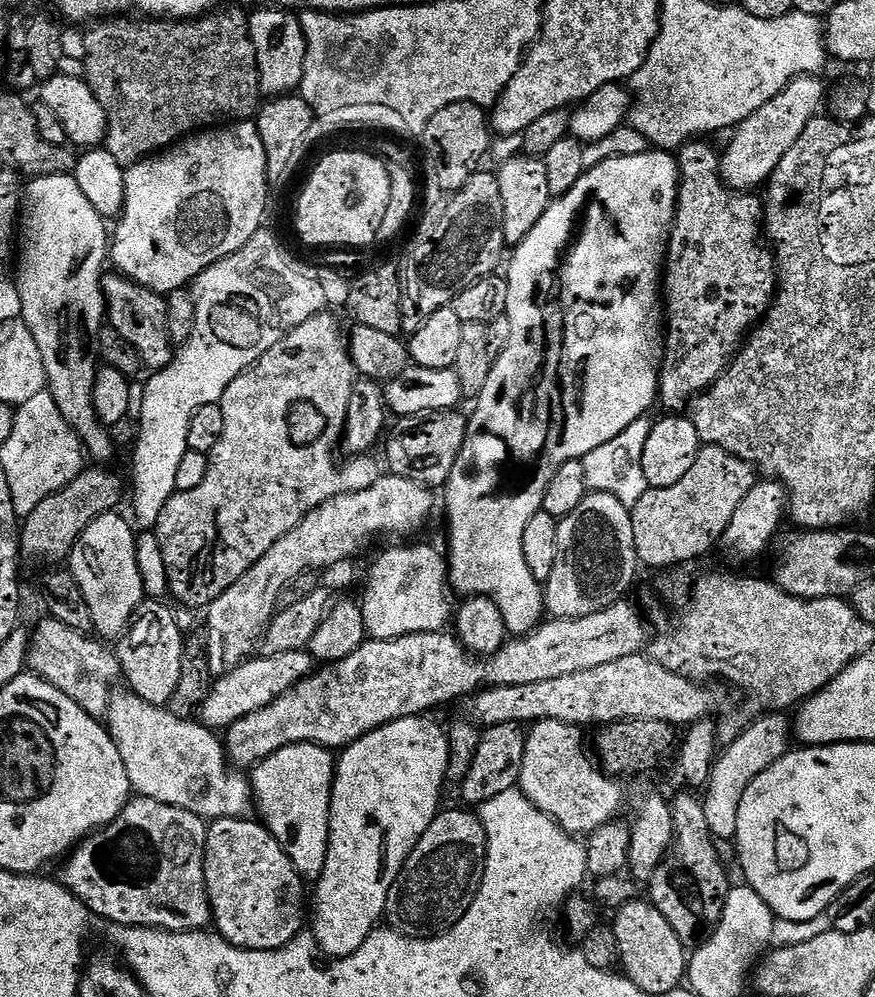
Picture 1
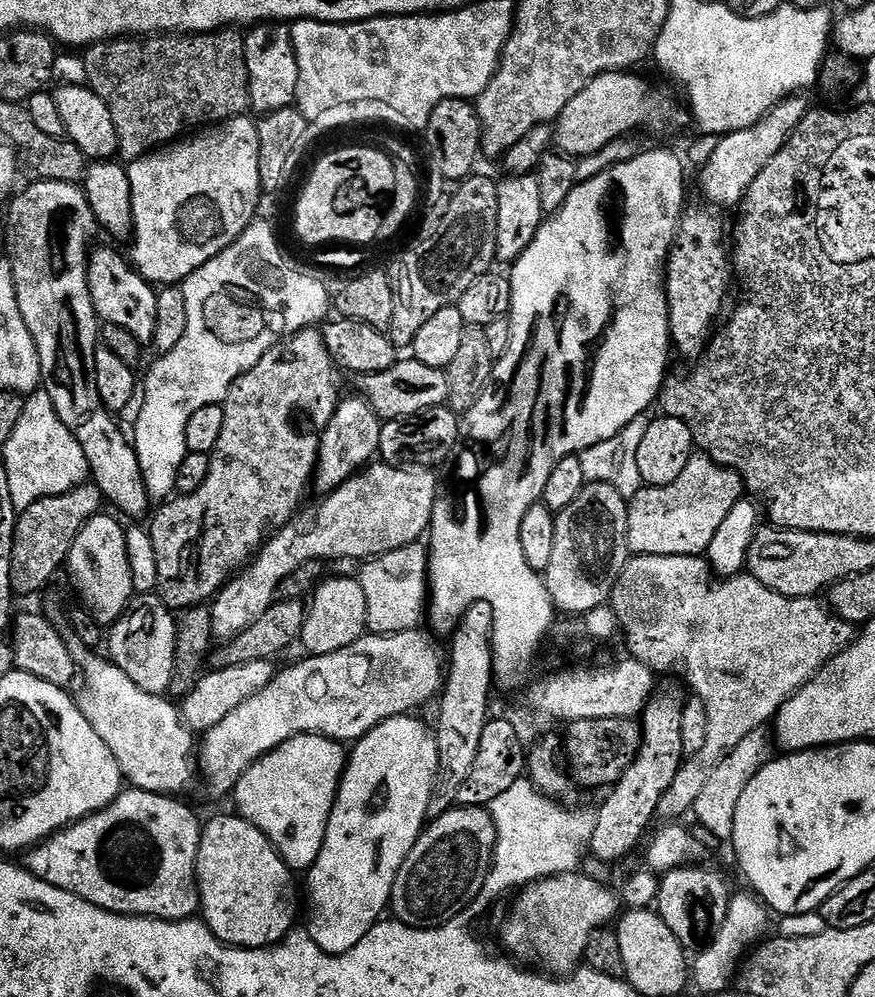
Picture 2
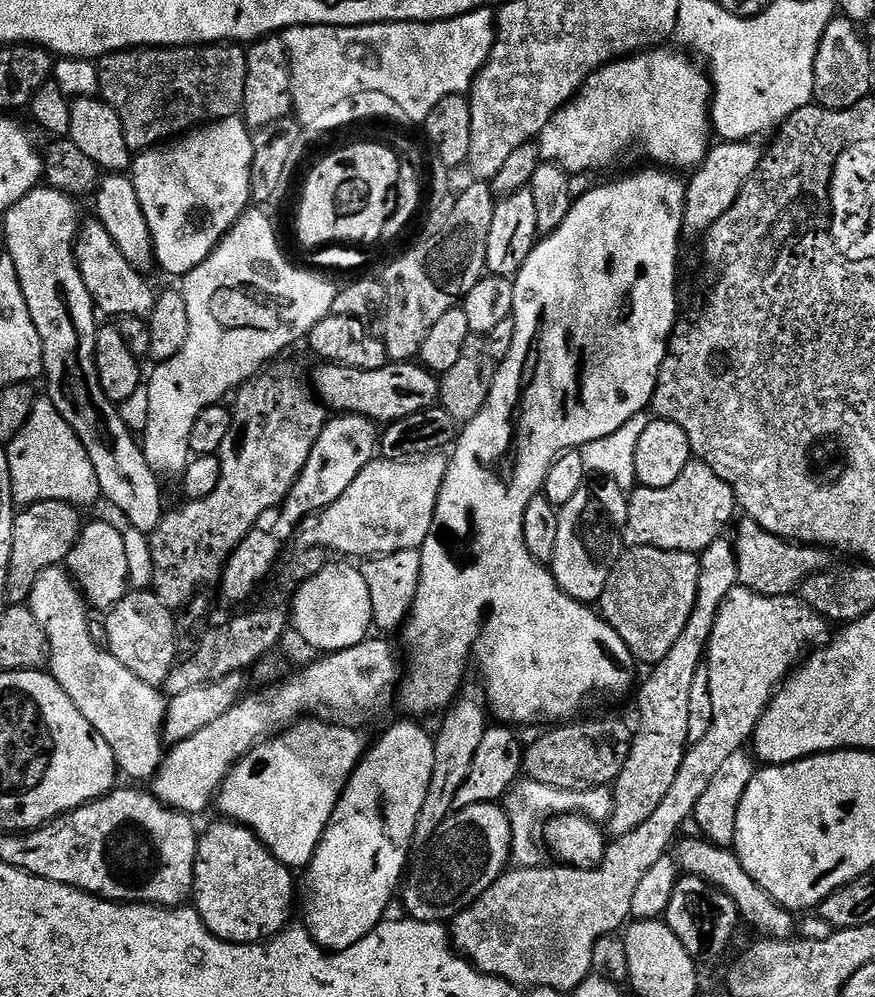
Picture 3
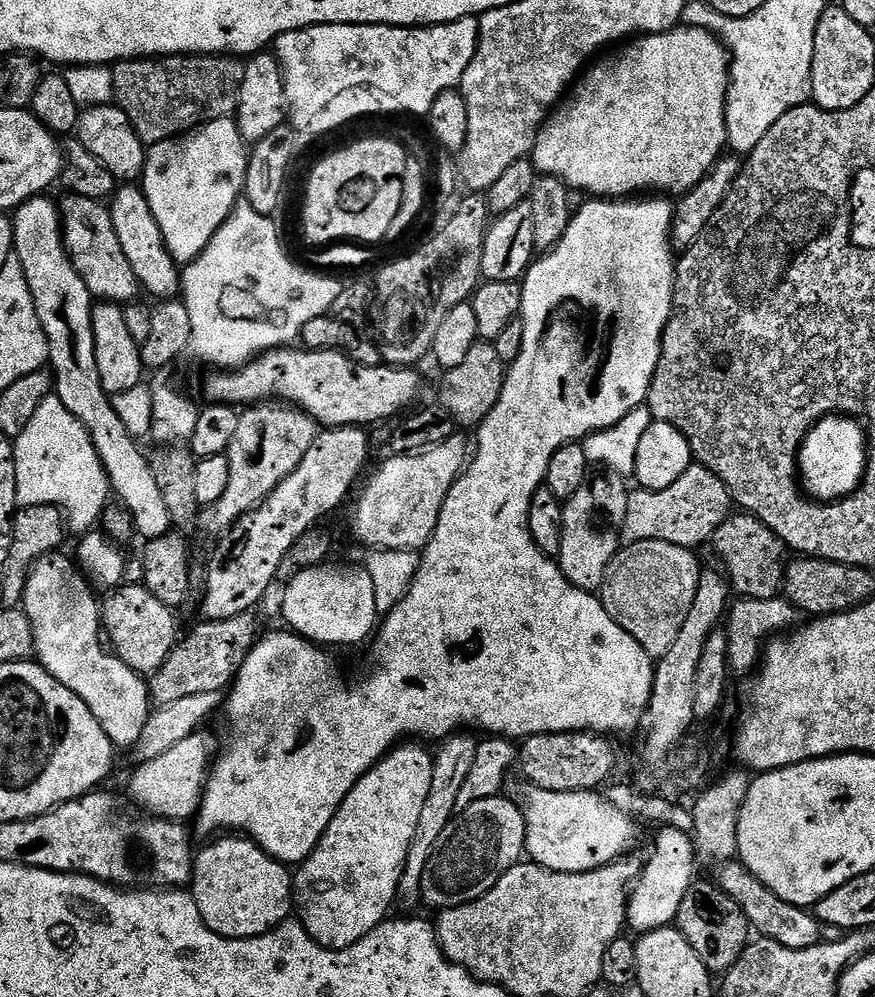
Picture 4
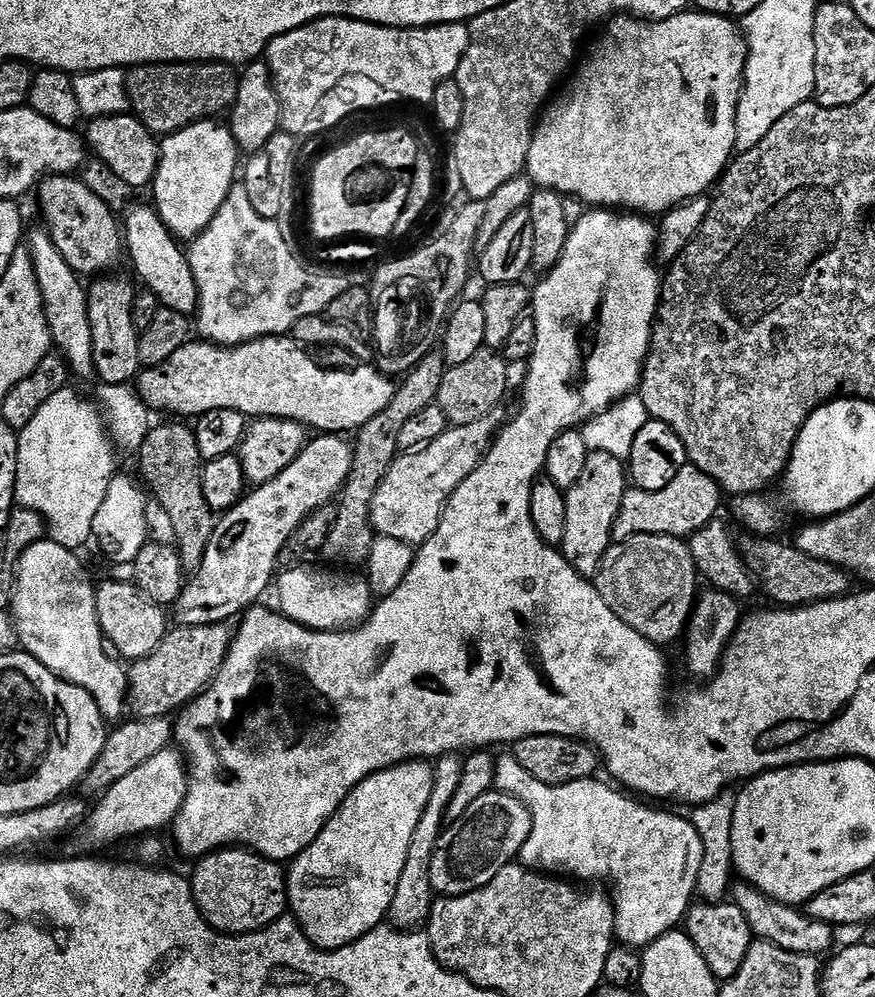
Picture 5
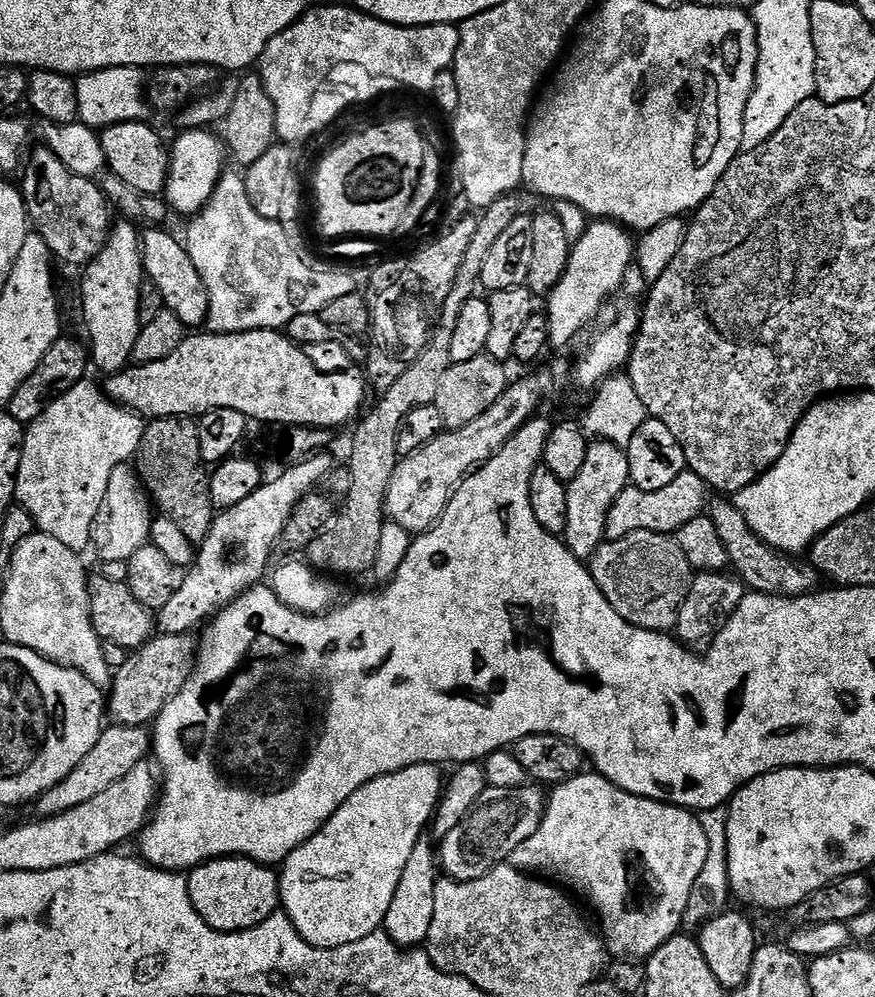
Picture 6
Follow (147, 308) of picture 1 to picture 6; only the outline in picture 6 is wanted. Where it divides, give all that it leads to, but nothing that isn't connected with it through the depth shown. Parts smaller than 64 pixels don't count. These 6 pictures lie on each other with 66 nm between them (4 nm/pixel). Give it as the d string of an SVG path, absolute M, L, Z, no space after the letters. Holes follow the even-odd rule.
M40 146L34 152L22 168L22 191L31 227L50 246L59 263L86 266L102 250L112 231L114 216L108 199L95 179L75 176L48 147Z

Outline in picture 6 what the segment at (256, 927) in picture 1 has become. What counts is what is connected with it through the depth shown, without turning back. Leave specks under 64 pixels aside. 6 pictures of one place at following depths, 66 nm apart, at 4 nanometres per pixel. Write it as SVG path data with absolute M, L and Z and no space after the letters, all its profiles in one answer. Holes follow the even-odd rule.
M221 856L187 873L190 902L206 923L219 932L245 932L270 918L280 907L280 877L271 867L244 856Z

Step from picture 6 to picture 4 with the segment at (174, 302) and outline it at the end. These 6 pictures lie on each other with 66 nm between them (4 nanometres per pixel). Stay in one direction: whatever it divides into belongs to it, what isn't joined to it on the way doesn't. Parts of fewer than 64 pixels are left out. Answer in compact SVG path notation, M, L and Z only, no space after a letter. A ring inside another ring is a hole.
M117 187L110 199L110 211L122 254L126 254L126 262L130 262L130 270L134 270L141 289L157 296L155 299L160 302L177 299L182 292L182 272L174 257L168 253L162 230L150 210L150 202L146 202L144 197L143 187Z

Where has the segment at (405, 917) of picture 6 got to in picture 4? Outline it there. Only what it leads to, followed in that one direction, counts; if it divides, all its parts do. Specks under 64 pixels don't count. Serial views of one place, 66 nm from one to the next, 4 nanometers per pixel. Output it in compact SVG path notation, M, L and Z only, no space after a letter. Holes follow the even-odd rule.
M453 734L439 741L437 748L440 749L435 749L432 758L434 778L430 778L430 794L426 794L426 803L422 806L418 826L414 826L414 838L410 842L410 850L406 854L406 862L400 879L398 900L401 905L404 903L408 908L421 903L420 887L422 886L422 874L426 870L426 862L430 862L430 854L434 850L438 838L442 838L442 830L446 830L446 826L450 826L450 822L455 820L458 815L454 810L454 805L458 794L462 791L462 785L470 774L478 743L477 737L472 736L475 735Z

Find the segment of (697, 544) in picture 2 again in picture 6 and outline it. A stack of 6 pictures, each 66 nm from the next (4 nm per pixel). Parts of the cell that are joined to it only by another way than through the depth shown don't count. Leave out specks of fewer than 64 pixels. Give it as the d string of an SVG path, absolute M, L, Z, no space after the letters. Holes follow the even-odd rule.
M687 470L678 474L674 482L662 486L662 490L642 490L629 486L622 490L622 494L618 494L618 498L614 498L614 506L610 506L604 539L609 541L626 538L626 534L635 532L675 534L679 528L686 526L686 522L690 522L690 518L701 516L709 500L708 485L702 478L698 478L698 474Z

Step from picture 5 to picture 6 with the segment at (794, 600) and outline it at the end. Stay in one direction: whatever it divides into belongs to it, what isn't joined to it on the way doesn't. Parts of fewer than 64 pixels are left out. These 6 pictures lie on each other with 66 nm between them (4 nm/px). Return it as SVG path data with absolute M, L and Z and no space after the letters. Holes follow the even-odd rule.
M716 499L710 504L714 530L718 530L718 538L722 538L722 546L726 546L731 571L744 581L745 589L761 592L767 596L807 596L808 593L817 591L819 584L816 583L822 580L822 576L813 564L807 559L796 559L770 547L766 541L758 538L758 534L754 534L754 530L750 530L750 522L742 518L742 514L731 499Z

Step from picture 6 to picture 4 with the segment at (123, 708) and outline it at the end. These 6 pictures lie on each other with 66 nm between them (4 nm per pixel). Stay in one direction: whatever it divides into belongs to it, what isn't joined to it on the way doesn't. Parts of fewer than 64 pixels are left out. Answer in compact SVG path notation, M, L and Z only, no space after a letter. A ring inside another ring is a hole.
M251 611L225 620L207 620L198 625L188 637L181 639L162 662L159 670L150 677L150 700L153 705L165 708L170 702L194 698L194 694L223 693L236 678L246 654L256 645L262 627Z

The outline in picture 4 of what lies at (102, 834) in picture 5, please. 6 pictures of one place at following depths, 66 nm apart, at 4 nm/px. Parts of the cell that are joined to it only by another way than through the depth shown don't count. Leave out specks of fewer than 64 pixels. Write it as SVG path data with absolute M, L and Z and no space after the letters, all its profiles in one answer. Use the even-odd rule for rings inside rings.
M197 730L190 738L182 738L178 746L166 750L166 754L158 754L158 758L137 763L136 773L132 776L132 781L128 784L128 792L132 795L132 800L137 804L137 809L143 810L147 815L161 820L171 820L173 822L188 822L197 815L200 808L200 801L204 799L204 786L208 783L210 771L210 761L214 756L212 744L203 736L203 731Z

